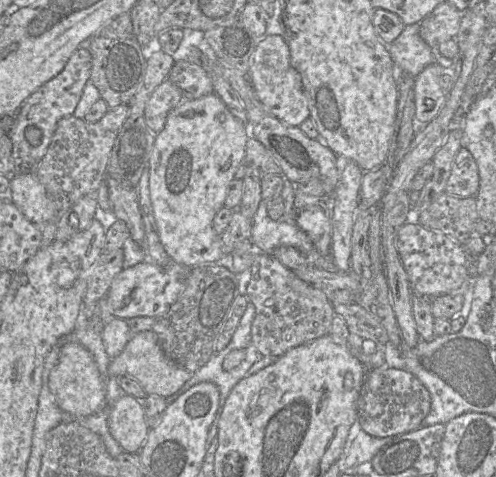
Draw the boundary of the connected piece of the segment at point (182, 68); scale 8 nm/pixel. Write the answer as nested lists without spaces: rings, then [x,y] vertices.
[[[174,62],[167,79],[180,89],[184,99],[198,99],[214,93],[209,74],[197,64]]]

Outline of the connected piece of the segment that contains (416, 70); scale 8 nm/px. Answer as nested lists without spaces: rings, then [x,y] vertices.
[[[419,23],[405,25],[394,41],[384,44],[398,70],[403,70],[413,78],[436,62],[433,49],[420,37],[419,28]]]

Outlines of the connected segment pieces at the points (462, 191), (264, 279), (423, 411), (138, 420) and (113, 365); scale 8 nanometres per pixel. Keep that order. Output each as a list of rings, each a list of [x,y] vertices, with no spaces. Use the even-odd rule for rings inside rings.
[[[461,148],[454,158],[444,192],[458,197],[475,197],[479,184],[477,163],[467,149]]]
[[[268,253],[256,254],[245,295],[255,306],[251,340],[261,356],[280,357],[294,347],[329,334],[335,310],[325,293],[302,281]]]
[[[382,367],[368,371],[357,403],[361,429],[374,437],[394,437],[421,426],[431,408],[431,395],[420,380],[405,369]]]
[[[123,394],[109,407],[108,426],[112,437],[127,452],[138,452],[150,427],[146,424],[141,401]]]
[[[152,330],[134,333],[123,351],[118,356],[110,358],[108,364],[109,376],[130,375],[138,380],[148,396],[155,394],[164,398],[176,393],[192,374],[166,356],[157,335]]]

